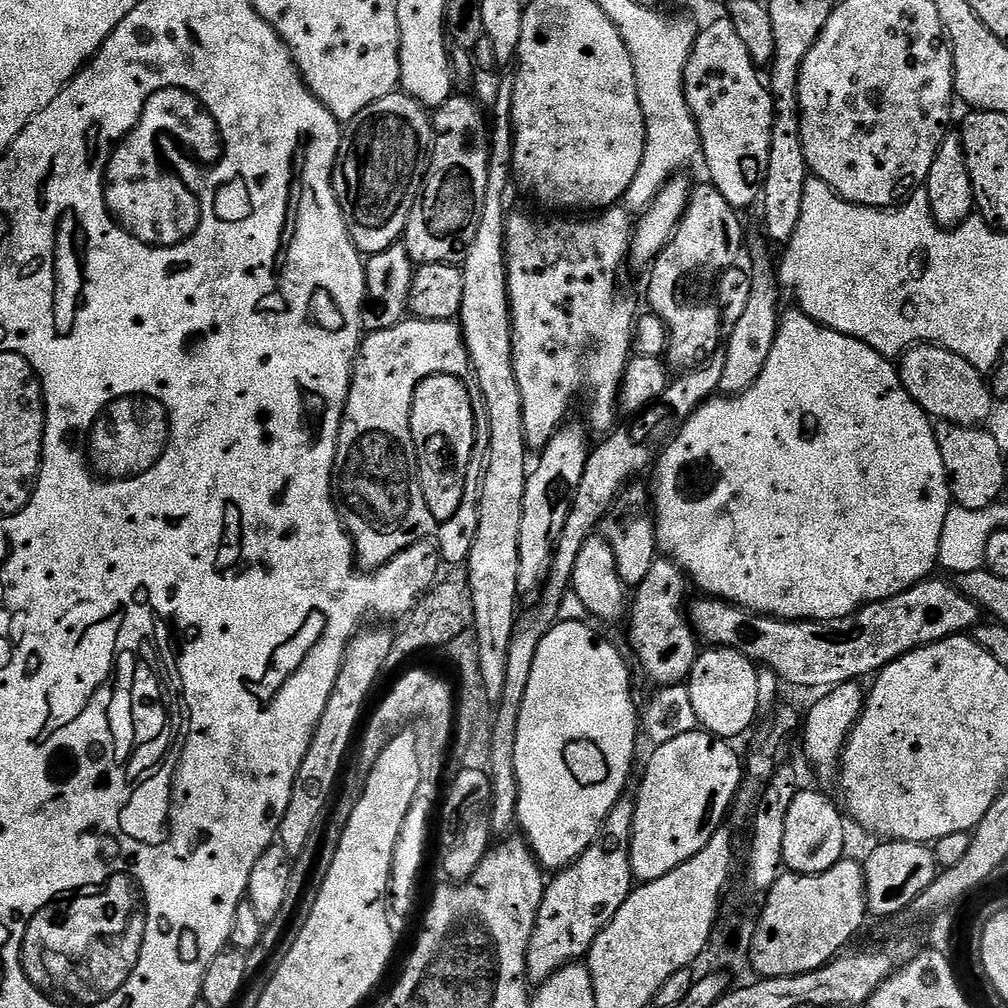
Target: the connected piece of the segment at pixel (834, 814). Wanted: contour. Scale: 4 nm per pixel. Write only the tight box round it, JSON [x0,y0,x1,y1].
[782,791,845,874]

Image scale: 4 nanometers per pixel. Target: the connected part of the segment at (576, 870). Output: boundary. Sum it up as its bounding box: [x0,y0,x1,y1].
[526,794,635,985]

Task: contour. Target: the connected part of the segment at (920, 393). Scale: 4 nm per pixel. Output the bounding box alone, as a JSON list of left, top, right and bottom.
[898,345,994,426]

